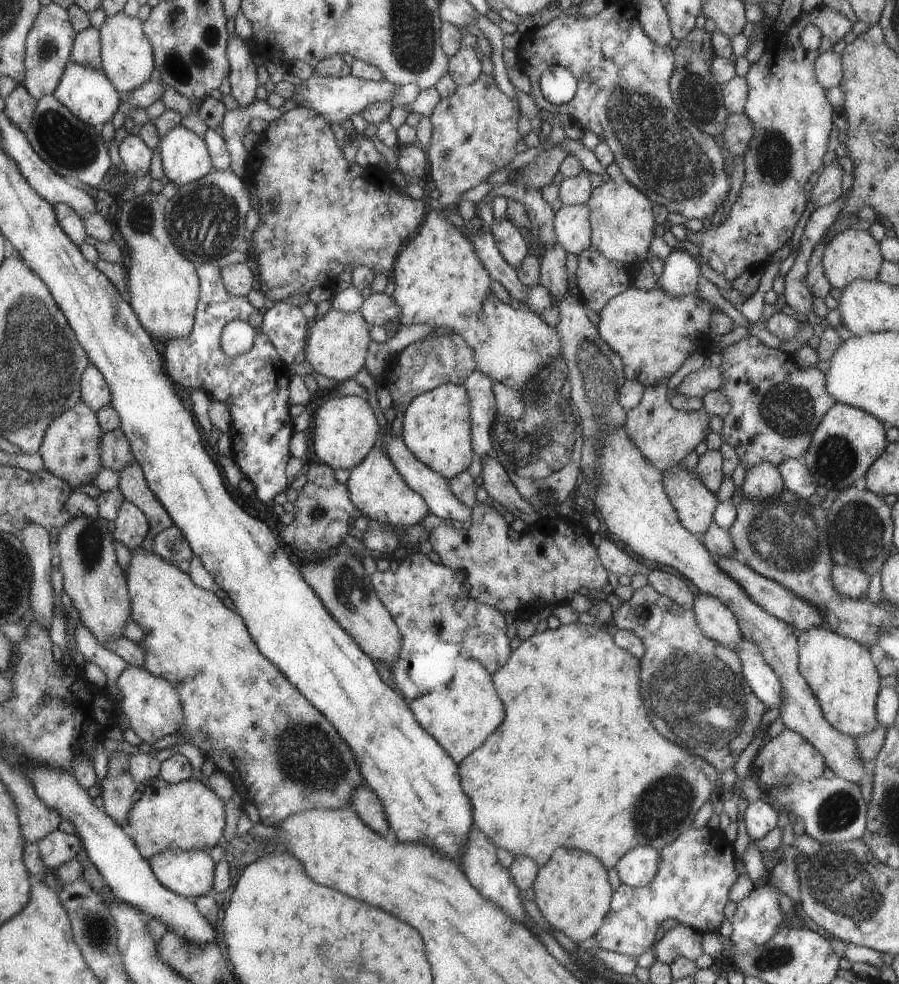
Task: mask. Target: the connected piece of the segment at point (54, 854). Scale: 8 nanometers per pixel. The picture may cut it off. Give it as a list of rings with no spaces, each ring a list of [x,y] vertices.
[[[57,829],[39,842],[39,846],[43,860],[55,871],[62,864],[73,860],[83,848],[84,842],[77,832],[68,834]]]

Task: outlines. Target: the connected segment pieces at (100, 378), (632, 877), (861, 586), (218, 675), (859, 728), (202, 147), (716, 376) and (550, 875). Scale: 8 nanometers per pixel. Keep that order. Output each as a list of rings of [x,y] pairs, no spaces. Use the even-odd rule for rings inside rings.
[[[91,363],[82,376],[82,400],[95,411],[112,404],[112,390],[106,376]]]
[[[641,845],[627,851],[613,868],[623,885],[642,887],[651,882],[658,870],[659,853],[654,848]]]
[[[833,565],[831,569],[832,585],[843,596],[850,599],[865,597],[870,576],[862,570],[849,565]]]
[[[139,546],[131,551],[130,565],[126,572],[132,600],[132,618],[145,635],[140,644],[144,652],[143,668],[156,677],[168,680],[179,692],[184,716],[180,723],[182,728],[175,735],[185,736],[186,742],[197,746],[204,756],[213,762],[215,768],[223,771],[230,778],[234,792],[240,796],[243,803],[249,801],[256,806],[251,814],[263,826],[281,824],[289,815],[297,815],[298,812],[311,810],[311,808],[341,808],[347,802],[349,792],[361,784],[361,774],[357,770],[357,764],[353,760],[351,750],[337,736],[335,728],[323,718],[321,712],[317,712],[303,698],[302,693],[297,692],[298,688],[295,688],[295,685],[287,680],[286,675],[273,662],[269,662],[263,654],[259,654],[249,632],[243,626],[242,617],[227,609],[221,600],[215,596],[215,593],[196,585],[189,574],[182,573],[176,565],[168,563],[152,551],[144,551],[141,548]]]
[[[822,626],[797,633],[798,671],[810,685],[829,724],[857,738],[877,726],[875,720],[879,682],[869,652],[858,641],[839,636]]]
[[[181,124],[161,138],[158,146],[164,180],[184,185],[213,170],[205,141]]]
[[[700,367],[695,372],[683,377],[678,384],[679,388],[673,393],[681,393],[683,396],[702,398],[711,391],[722,388],[723,379],[720,367]]]
[[[555,848],[555,856],[538,868],[532,887],[534,902],[543,918],[575,943],[593,936],[610,910],[609,900],[613,890],[607,882],[605,868],[597,858],[579,850]]]

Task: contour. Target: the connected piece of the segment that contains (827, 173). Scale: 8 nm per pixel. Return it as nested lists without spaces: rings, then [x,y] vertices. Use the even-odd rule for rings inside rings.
[[[834,158],[831,163],[823,168],[817,181],[810,188],[814,210],[825,207],[842,194],[841,176],[843,176],[843,171],[836,164],[836,158]]]

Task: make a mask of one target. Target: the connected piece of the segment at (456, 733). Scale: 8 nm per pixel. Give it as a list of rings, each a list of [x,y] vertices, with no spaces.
[[[467,659],[458,666],[450,682],[440,689],[430,690],[408,701],[415,720],[446,749],[455,764],[461,763],[477,746],[481,746],[483,740],[503,722],[501,702],[491,673],[475,659]]]

